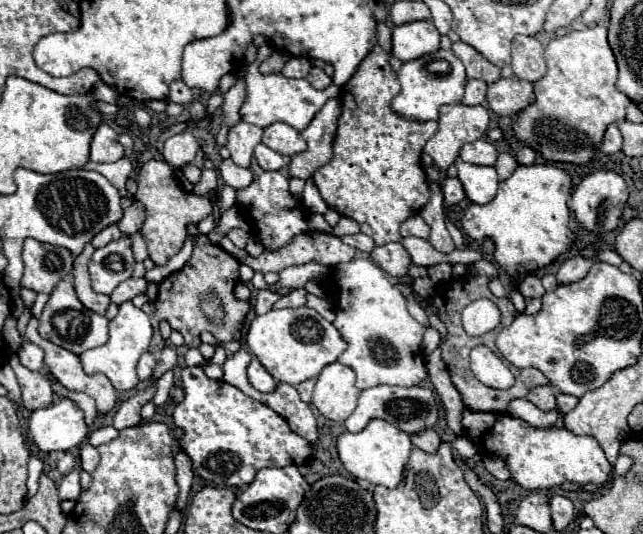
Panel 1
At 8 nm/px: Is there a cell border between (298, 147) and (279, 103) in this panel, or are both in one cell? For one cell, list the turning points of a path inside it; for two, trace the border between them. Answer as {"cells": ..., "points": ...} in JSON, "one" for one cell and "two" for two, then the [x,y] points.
{"cells":"two","points":[[263,130],[266,127],[272,125],[272,123],[282,122],[291,125],[292,127],[294,127],[294,129],[297,129],[301,132]]}

